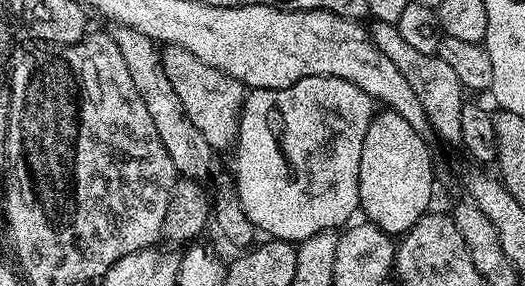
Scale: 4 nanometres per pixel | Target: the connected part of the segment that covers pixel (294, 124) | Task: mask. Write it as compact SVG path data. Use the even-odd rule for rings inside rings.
M310 76L290 84L290 88L281 90L252 90L245 97L244 109L240 112L240 137L234 147L236 154L236 170L234 169L234 185L246 216L252 221L257 231L265 230L269 239L281 238L293 244L305 242L310 236L327 230L335 231L336 226L343 227L352 213L357 213L360 205L358 196L358 172L362 160L362 140L366 140L366 132L374 117L374 100L362 88L350 84L350 80L342 80L334 76Z

